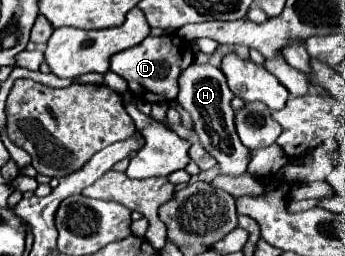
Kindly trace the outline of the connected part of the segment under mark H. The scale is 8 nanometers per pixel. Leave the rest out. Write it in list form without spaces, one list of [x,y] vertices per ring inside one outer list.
[[[192,65],[184,69],[178,77],[178,97],[176,101],[190,113],[192,117],[192,131],[196,133],[202,147],[218,161],[220,175],[240,175],[248,167],[250,151],[240,143],[234,127],[234,109],[230,107],[230,101],[234,93],[226,85],[226,77],[220,69],[212,65]]]

